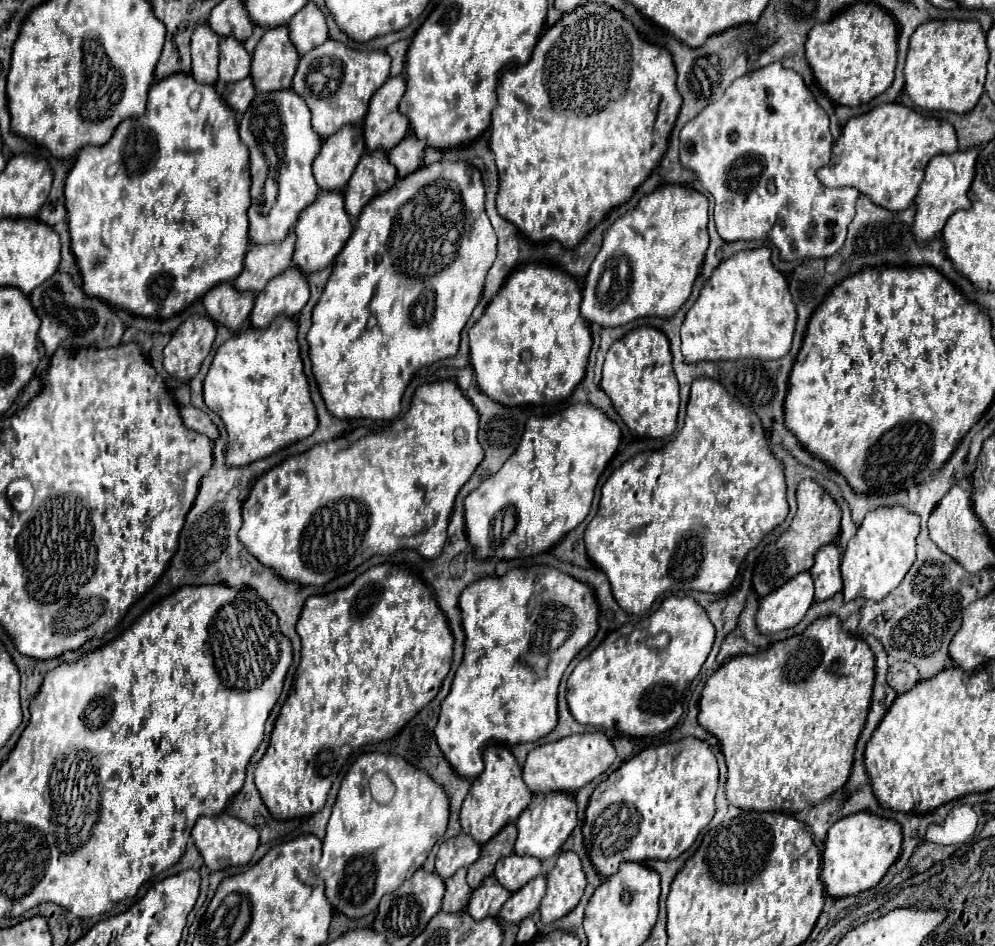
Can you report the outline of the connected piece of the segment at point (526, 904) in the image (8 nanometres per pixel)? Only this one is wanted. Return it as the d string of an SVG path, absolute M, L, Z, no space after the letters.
M542 873L536 879L532 879L530 883L526 883L522 889L512 893L508 903L504 903L504 907L500 909L498 919L504 923L520 923L522 919L536 913L544 893L546 893L546 879Z

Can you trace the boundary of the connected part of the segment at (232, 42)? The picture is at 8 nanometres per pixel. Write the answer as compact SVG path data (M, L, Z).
M232 35L220 39L218 71L220 71L222 83L234 83L234 81L246 79L250 75L250 61L252 61L250 53Z

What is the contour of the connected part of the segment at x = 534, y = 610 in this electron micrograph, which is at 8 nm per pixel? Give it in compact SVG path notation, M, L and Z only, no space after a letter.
M548 565L512 569L504 577L482 577L460 593L460 613L464 623L464 659L452 681L452 689L442 701L436 739L448 763L466 779L476 779L484 769L482 753L492 743L518 745L546 737L558 723L558 683L580 649L598 631L598 603L592 589L574 577Z

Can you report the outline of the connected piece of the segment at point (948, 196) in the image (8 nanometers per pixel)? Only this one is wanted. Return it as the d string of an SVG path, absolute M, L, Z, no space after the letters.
M968 149L964 153L952 153L952 155L936 155L930 159L926 167L924 181L920 185L918 197L916 197L916 215L914 215L914 225L912 225L912 235L916 243L924 245L930 243L932 239L938 237L942 227L946 225L948 217L958 211L966 209L970 205L968 199L968 189L974 179L974 163L976 163L978 149Z

